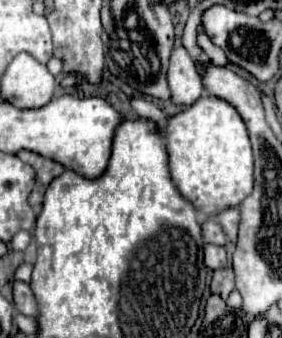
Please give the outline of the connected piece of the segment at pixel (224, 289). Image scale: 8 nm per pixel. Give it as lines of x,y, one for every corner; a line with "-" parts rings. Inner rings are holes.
221,268
213,272
213,280
211,280
213,294
219,294
223,300
227,300
233,288
235,288
235,274
231,268

